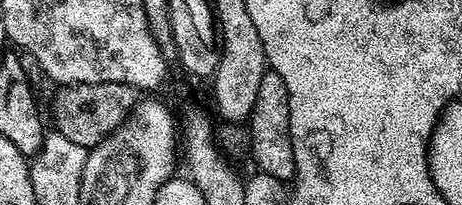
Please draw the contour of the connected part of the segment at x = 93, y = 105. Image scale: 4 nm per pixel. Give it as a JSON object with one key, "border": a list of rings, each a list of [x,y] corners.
{"border":[[[82,83],[81,85],[66,85],[55,90],[56,98],[52,101],[52,121],[55,132],[70,139],[70,143],[78,143],[78,147],[90,150],[98,143],[105,141],[116,128],[123,125],[138,100],[138,93],[131,85],[122,83]]]}

